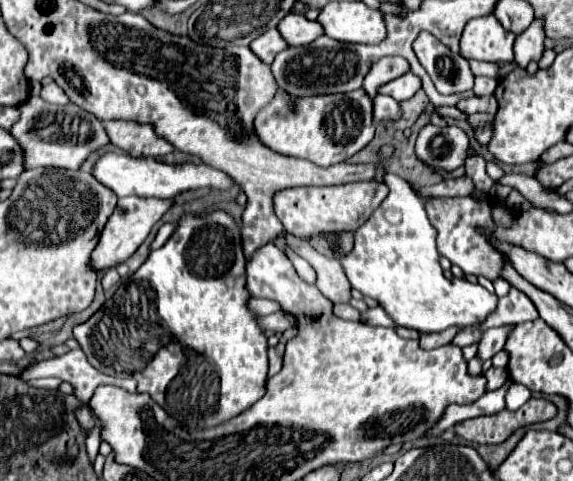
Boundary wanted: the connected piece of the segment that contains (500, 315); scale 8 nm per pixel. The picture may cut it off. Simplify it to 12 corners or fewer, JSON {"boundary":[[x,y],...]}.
{"boundary":[[519,289],[499,299],[493,317],[479,325],[519,325],[539,317],[533,301]]}

